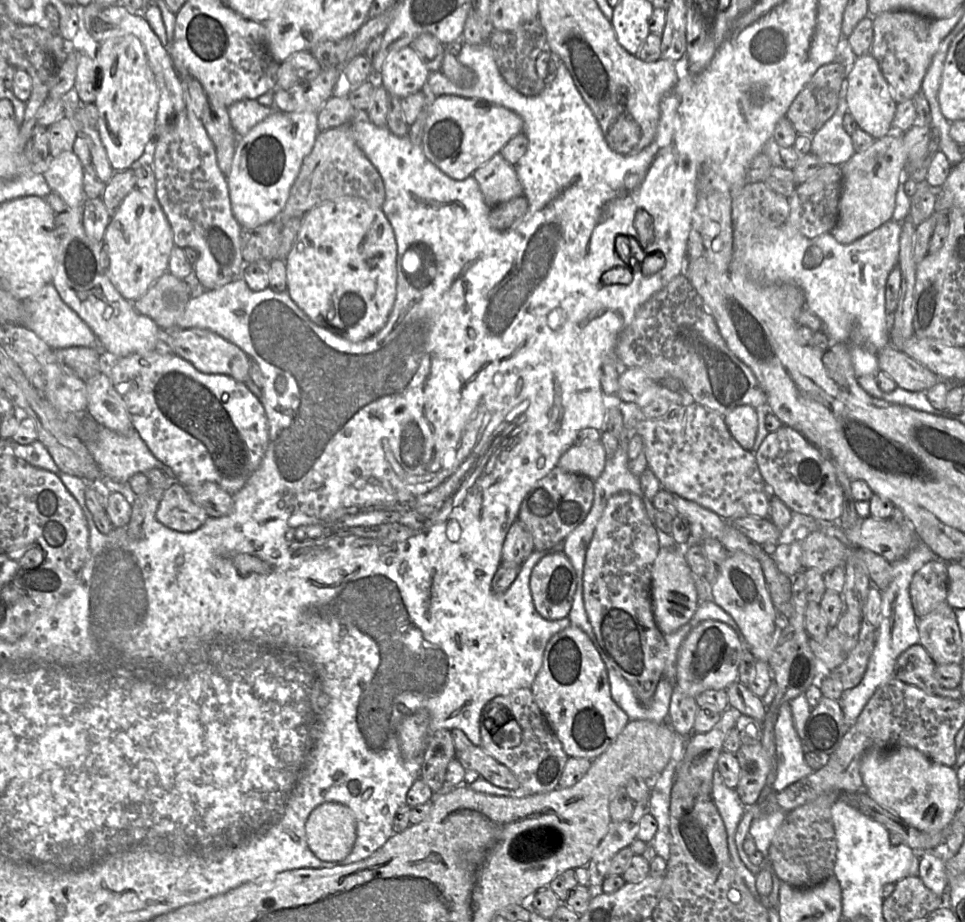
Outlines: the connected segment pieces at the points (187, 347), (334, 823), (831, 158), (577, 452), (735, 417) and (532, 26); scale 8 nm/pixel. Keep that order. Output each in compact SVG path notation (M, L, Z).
M201 328L171 329L174 354L189 361L196 369L207 374L221 374L245 383L249 378L250 357L237 345L218 334Z
M338 802L318 805L306 822L310 851L324 862L339 862L352 851L356 841L354 812Z
M844 90L840 93L838 107L833 116L811 136L811 151L823 165L844 165L855 153L851 136L843 127L843 117L848 111Z
M600 440L572 446L559 459L557 467L596 480L604 470L607 456Z
M749 405L738 406L724 416L724 422L733 439L750 451L758 430L757 410Z
M538 17L523 23L512 31L494 29L487 43L493 50L500 74L512 88L525 96L536 96L543 91L546 84L537 74L536 60L539 54L547 48L547 38Z

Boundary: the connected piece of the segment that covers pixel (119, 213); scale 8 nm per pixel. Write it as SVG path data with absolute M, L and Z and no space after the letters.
M138 188L133 189L121 202L101 242L107 275L120 295L130 302L144 295L168 271L173 247L173 232L157 198L148 198Z

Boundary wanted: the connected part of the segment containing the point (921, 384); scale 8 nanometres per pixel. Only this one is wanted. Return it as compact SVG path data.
M892 345L879 353L878 367L897 387L910 392L927 392L940 381L937 375Z

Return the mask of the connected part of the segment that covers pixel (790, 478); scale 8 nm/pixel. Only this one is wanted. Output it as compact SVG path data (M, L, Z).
M782 425L777 431L769 433L755 453L756 462L765 484L772 489L793 513L807 515L816 520L837 521L842 514L842 489L832 462L826 455L811 444L802 434Z

